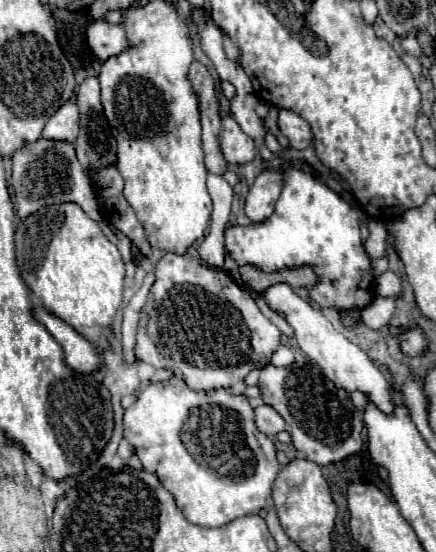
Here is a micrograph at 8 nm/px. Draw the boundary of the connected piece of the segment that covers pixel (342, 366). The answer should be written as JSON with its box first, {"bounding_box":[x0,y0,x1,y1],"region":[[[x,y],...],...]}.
{"bounding_box":[263,283,391,411],"region":[[[275,283],[263,291],[263,299],[267,305],[277,311],[295,331],[295,341],[297,345],[321,367],[327,379],[331,379],[337,387],[343,387],[345,391],[363,391],[369,395],[369,399],[381,409],[381,411],[391,411],[391,395],[387,395],[387,379],[379,371],[379,367],[369,359],[369,355],[359,349],[355,343],[345,339],[333,325],[331,321],[323,315],[321,307],[315,305],[307,295],[297,293],[289,283]]]}

